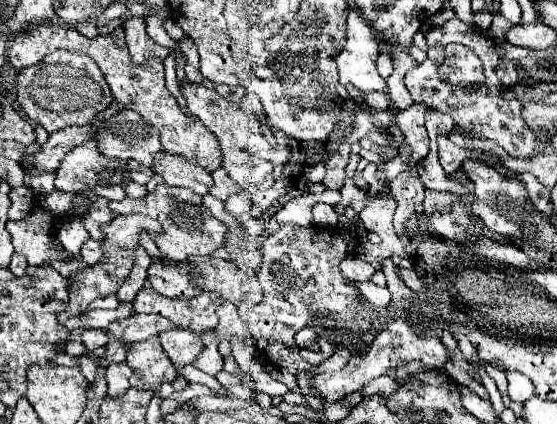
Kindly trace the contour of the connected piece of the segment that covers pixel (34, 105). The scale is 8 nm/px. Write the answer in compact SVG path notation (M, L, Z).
M55 51L37 65L19 71L17 93L27 117L37 125L43 125L49 133L71 125L85 125L113 103L111 89L93 59L69 51Z

